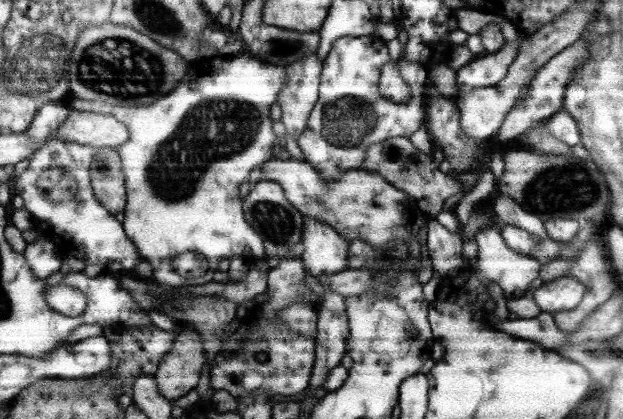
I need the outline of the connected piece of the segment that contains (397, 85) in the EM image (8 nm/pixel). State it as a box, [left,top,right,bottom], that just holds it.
[380,38,413,103]

